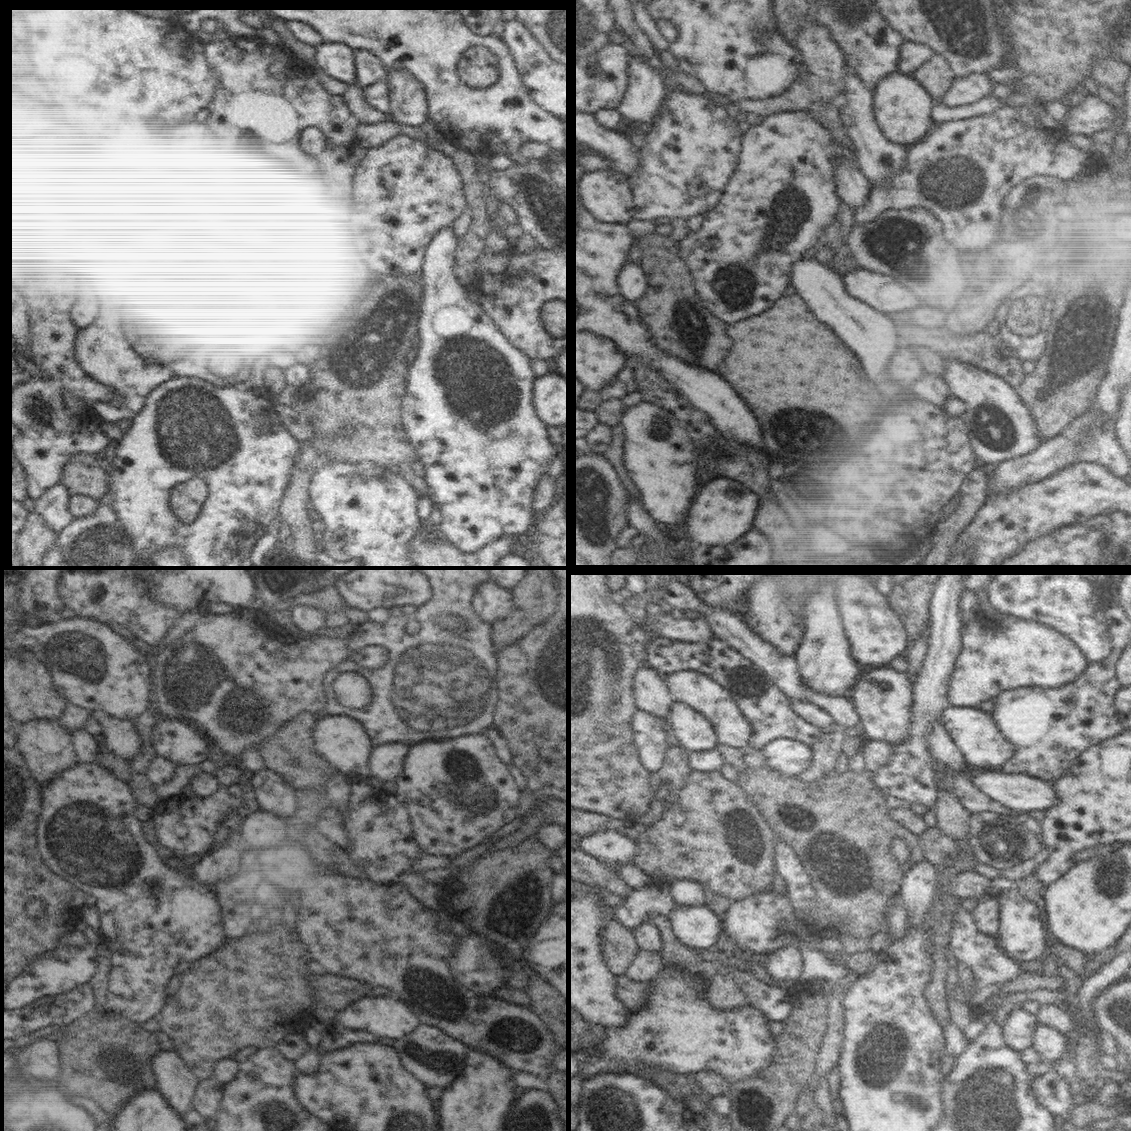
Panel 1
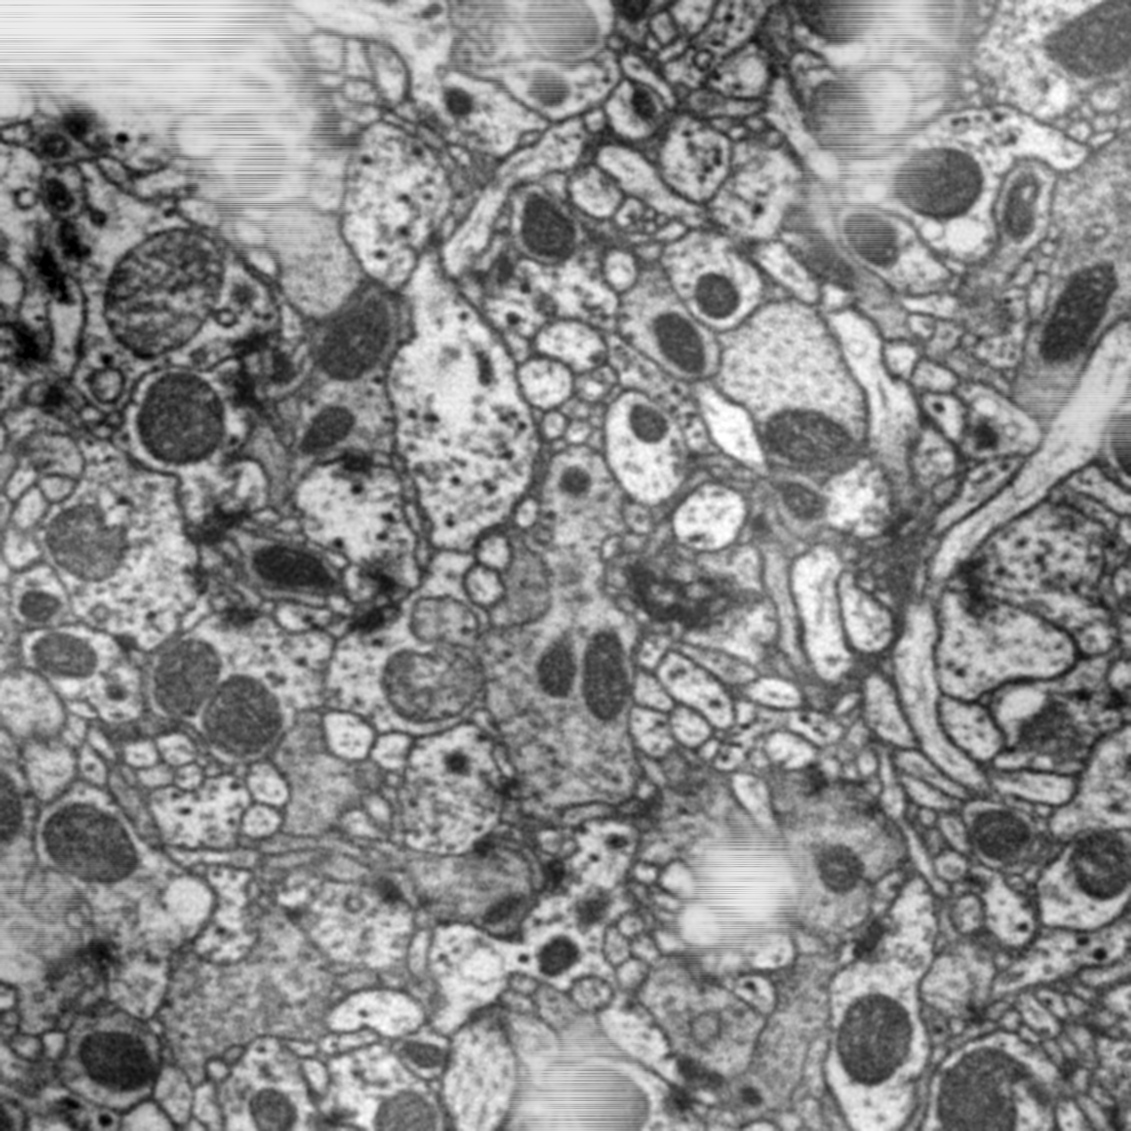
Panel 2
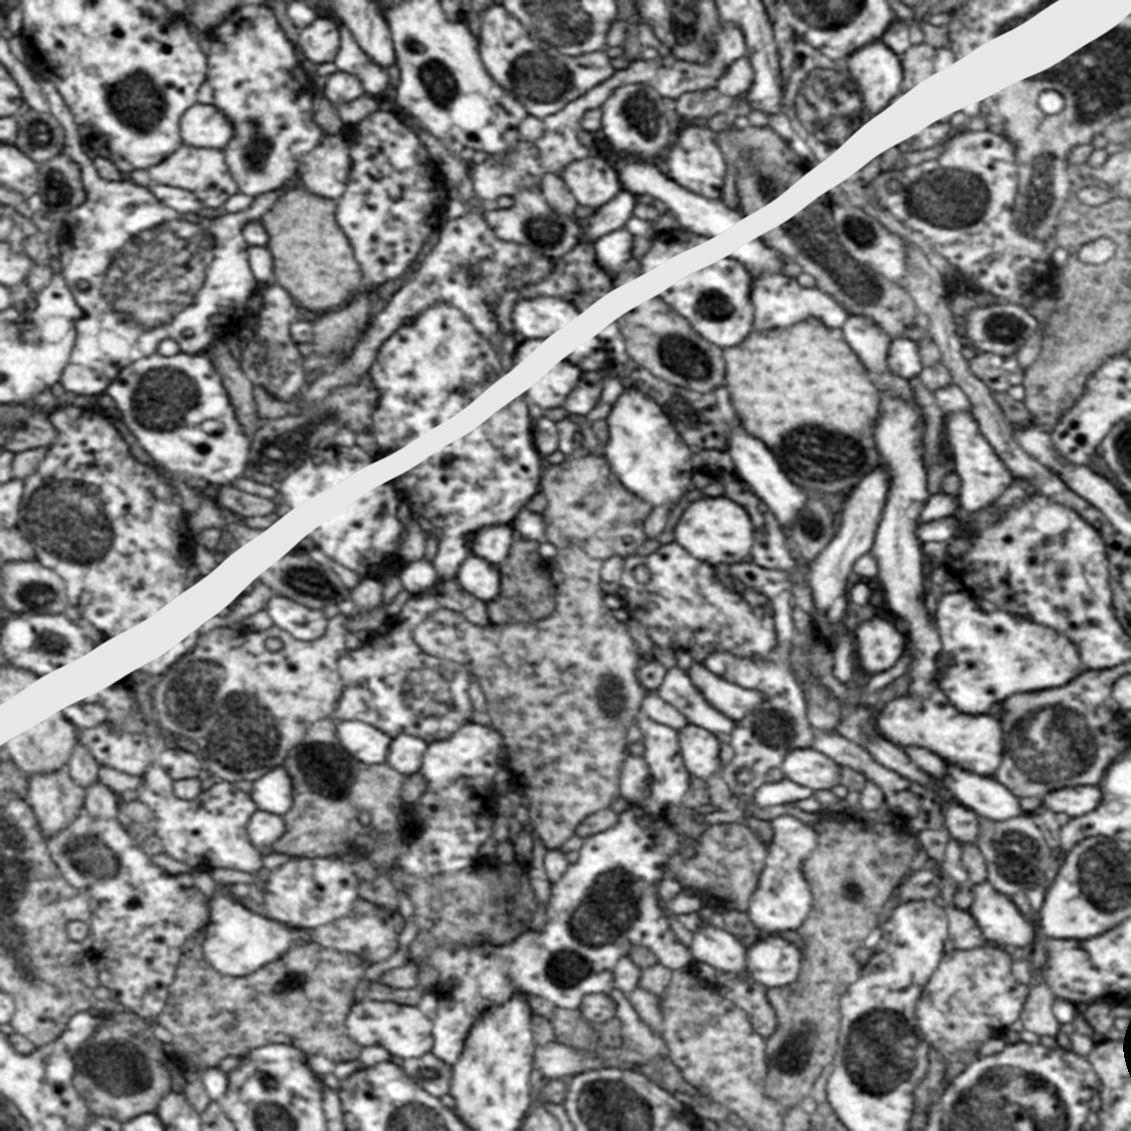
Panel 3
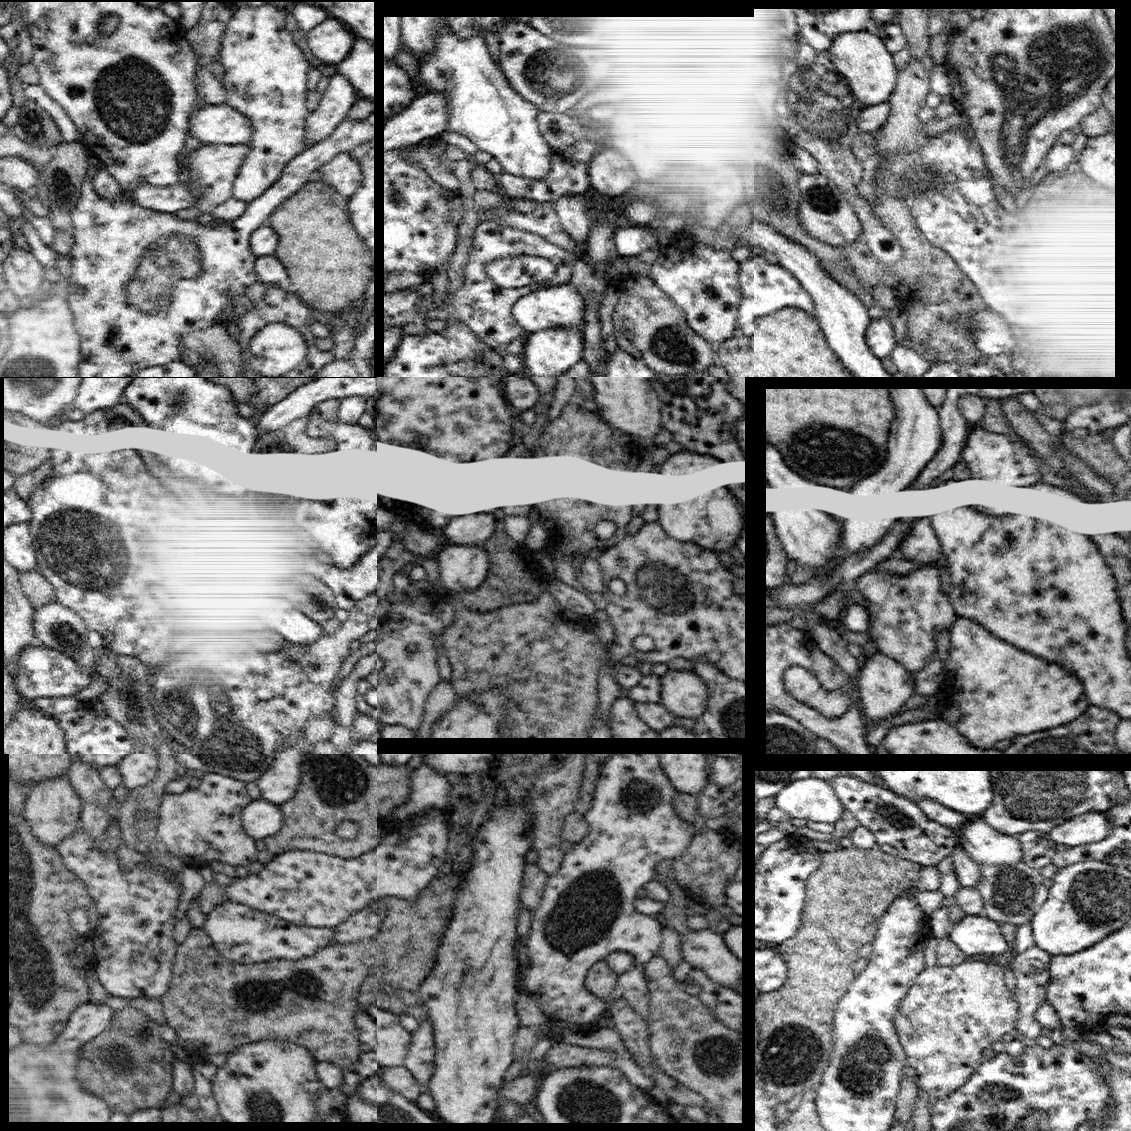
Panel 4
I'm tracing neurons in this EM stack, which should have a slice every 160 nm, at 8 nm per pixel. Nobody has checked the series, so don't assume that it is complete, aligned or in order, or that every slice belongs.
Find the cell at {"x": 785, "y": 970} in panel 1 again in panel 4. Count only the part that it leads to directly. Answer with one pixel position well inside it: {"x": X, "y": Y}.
{"x": 765, "y": 970}

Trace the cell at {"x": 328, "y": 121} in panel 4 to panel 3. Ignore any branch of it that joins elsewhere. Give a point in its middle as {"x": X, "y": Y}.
{"x": 340, "y": 87}

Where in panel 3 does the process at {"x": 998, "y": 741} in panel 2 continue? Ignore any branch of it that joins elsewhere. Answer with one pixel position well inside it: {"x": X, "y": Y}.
{"x": 974, "y": 742}

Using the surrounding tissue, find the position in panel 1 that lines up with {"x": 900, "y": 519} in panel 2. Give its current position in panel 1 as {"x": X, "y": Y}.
{"x": 910, "y": 518}

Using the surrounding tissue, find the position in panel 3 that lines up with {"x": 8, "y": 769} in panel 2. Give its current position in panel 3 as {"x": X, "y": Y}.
{"x": 16, "y": 781}

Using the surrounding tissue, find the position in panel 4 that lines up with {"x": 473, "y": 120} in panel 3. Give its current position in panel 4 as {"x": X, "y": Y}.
{"x": 487, "y": 125}

